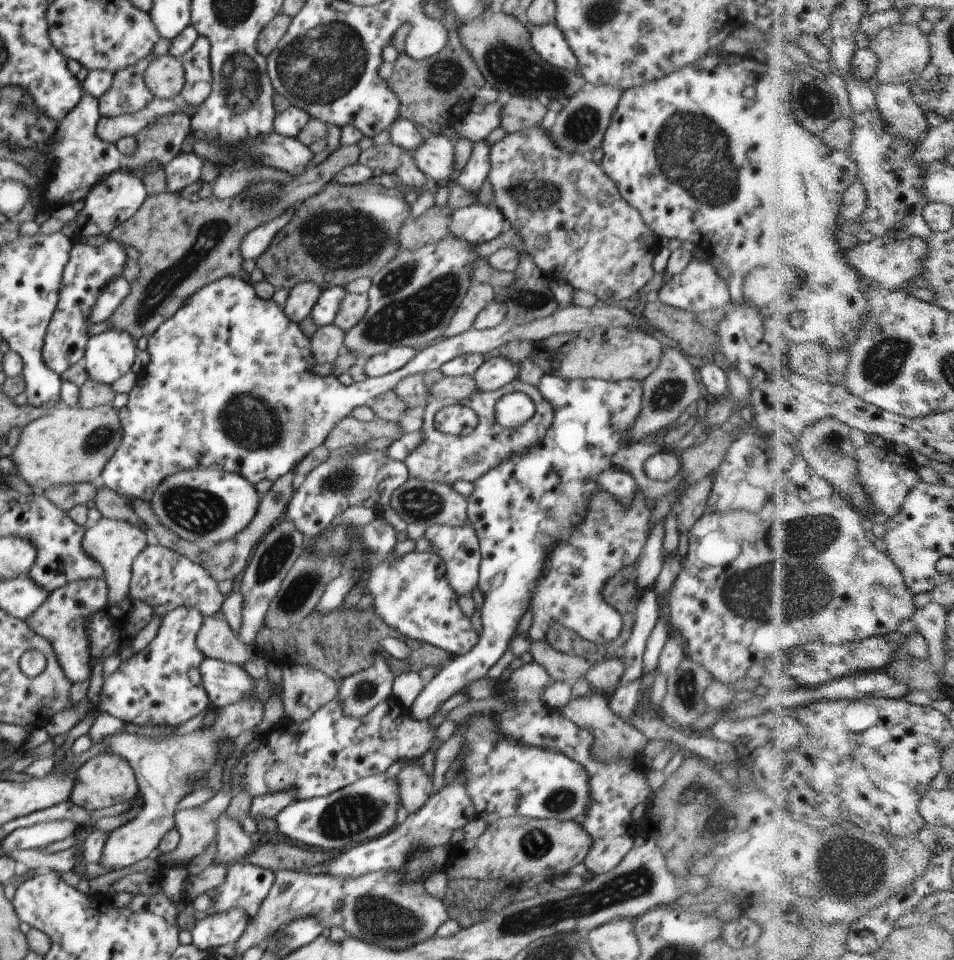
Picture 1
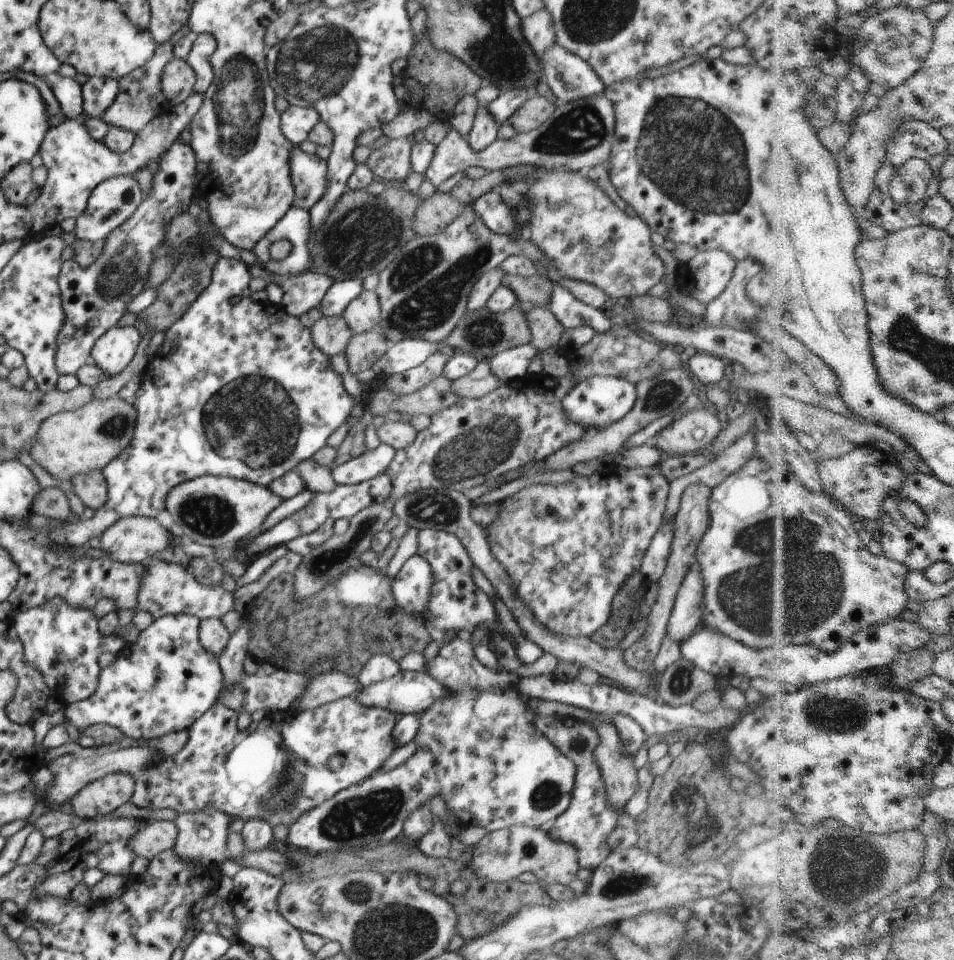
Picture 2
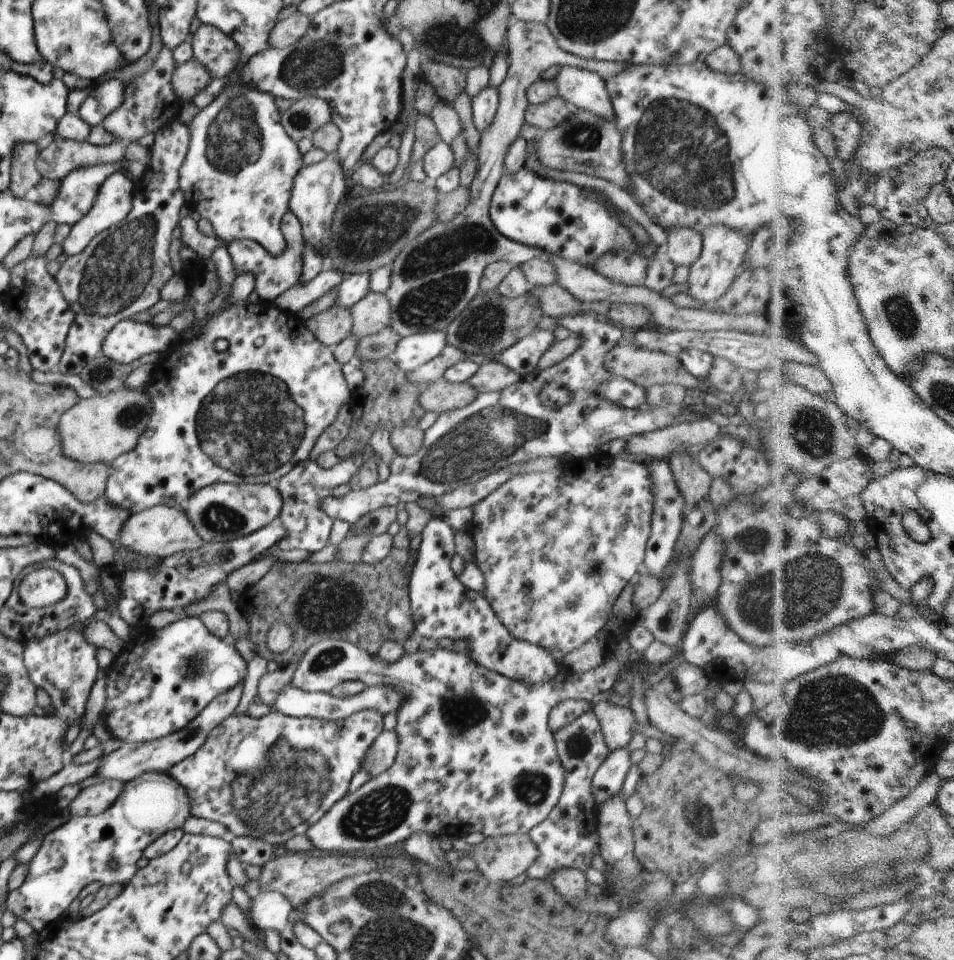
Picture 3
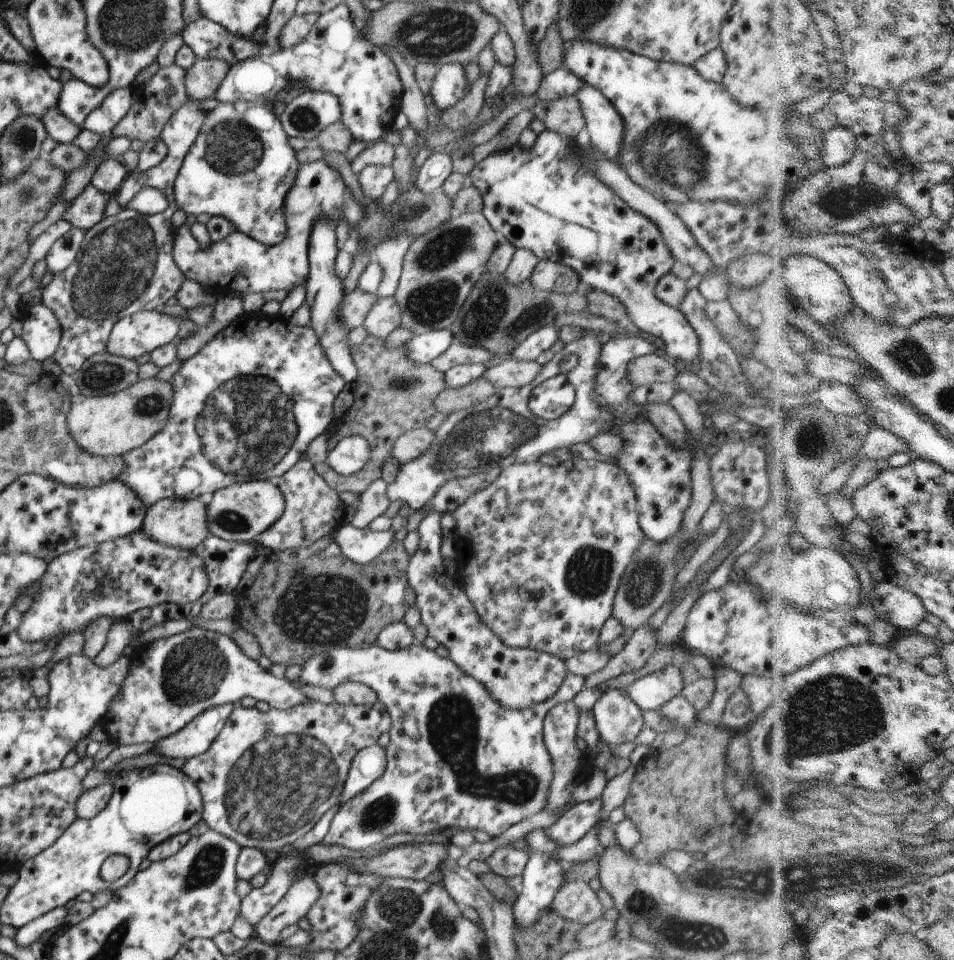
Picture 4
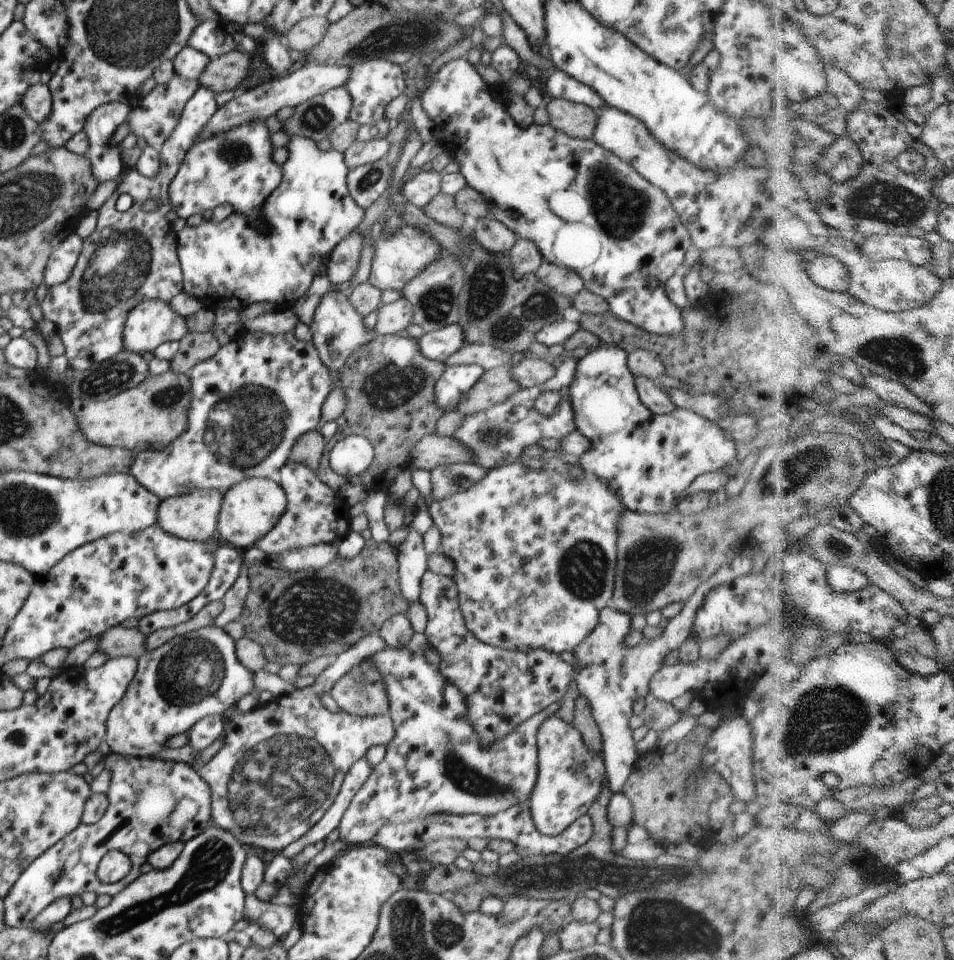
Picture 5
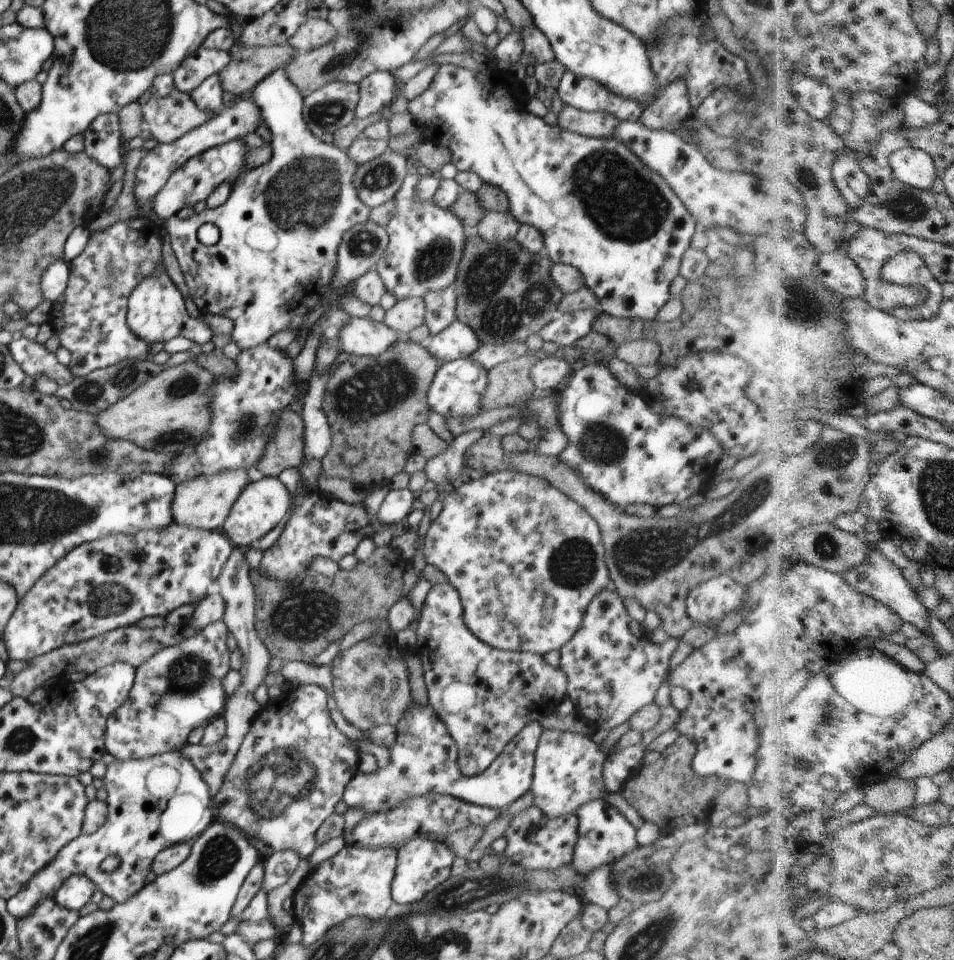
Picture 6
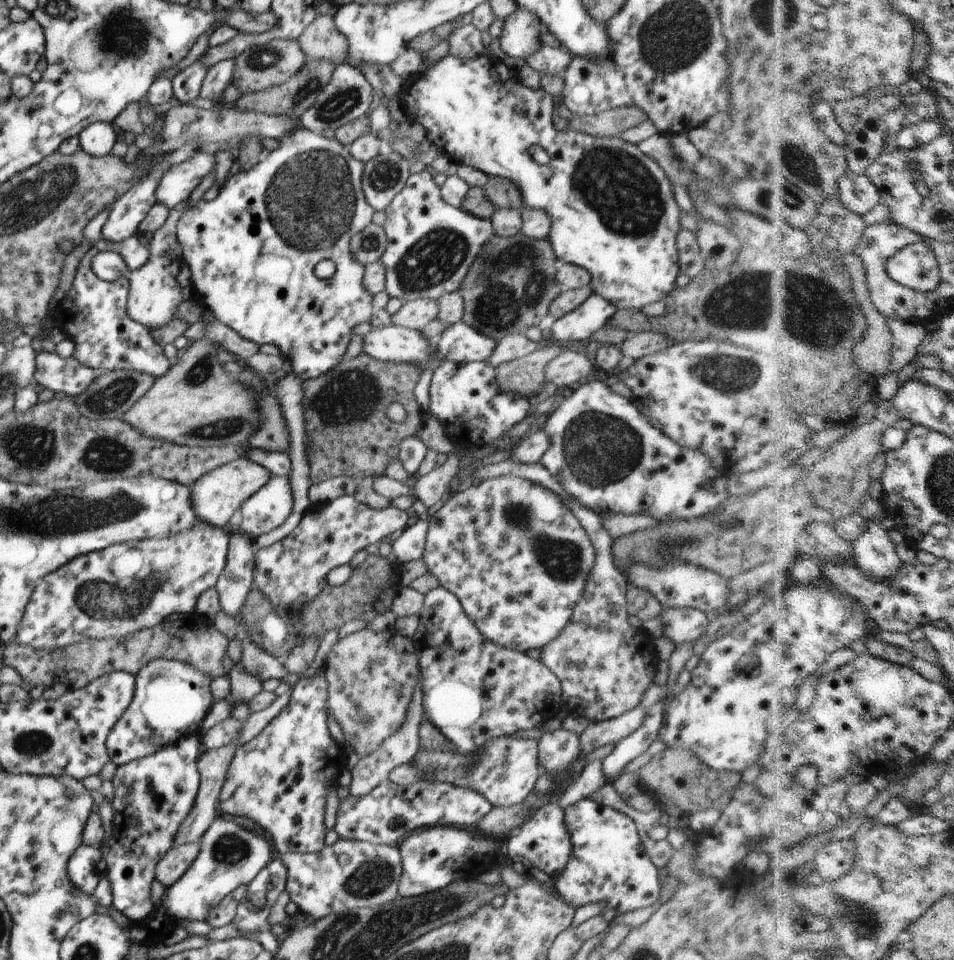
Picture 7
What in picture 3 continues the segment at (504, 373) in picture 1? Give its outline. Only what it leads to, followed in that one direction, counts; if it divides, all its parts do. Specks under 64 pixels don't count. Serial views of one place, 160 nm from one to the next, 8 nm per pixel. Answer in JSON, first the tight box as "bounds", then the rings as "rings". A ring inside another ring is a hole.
{"bounds":[499,329,554,376],"rings":[[[535,329],[532,334],[502,350],[499,361],[518,376],[532,374],[542,356],[554,345],[553,332]]]}

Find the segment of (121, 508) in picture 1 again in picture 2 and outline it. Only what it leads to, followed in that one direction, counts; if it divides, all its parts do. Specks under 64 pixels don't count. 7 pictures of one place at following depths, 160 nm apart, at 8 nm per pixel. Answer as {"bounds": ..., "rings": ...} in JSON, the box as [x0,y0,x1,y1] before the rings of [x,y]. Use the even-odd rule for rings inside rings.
{"bounds":[71,470,108,511],"rings":[[[94,470],[82,477],[71,480],[76,496],[84,503],[85,508],[98,511],[108,500],[107,482],[101,470]]]}

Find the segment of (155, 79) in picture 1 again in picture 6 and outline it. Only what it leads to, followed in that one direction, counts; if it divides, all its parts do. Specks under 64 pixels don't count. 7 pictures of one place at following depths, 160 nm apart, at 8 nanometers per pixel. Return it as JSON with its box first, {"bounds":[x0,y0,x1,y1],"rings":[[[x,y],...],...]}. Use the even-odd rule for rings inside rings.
{"bounds":[219,43,297,96],"rings":[[[289,43],[265,47],[240,47],[230,52],[230,62],[219,73],[221,87],[224,91],[234,93],[237,96],[249,96],[253,88],[263,81],[269,74],[278,69],[284,69],[296,56],[297,52]]]}

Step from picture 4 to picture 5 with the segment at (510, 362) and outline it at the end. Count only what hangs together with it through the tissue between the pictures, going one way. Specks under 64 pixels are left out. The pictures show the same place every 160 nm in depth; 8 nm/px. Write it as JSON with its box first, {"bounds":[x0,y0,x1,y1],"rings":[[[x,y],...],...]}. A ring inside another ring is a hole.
{"bounds":[510,357,556,388],"rings":[[[525,357],[514,363],[510,374],[520,384],[521,388],[546,385],[556,373],[556,368],[550,361],[542,358]]]}

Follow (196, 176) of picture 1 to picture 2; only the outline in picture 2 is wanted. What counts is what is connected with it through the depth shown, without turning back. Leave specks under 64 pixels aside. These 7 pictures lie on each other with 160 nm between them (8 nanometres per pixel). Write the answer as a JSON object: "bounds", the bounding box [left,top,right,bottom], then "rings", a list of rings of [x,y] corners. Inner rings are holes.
{"bounds":[54,139,196,376],"rings":[[[179,139],[160,156],[158,163],[158,172],[154,174],[150,194],[143,198],[142,204],[126,222],[110,232],[104,242],[102,254],[86,267],[80,266],[73,259],[62,264],[58,286],[60,298],[62,298],[64,322],[62,322],[60,333],[56,336],[56,357],[54,358],[59,376],[76,375],[82,366],[91,362],[92,348],[96,340],[110,328],[117,327],[118,320],[126,313],[128,302],[145,290],[149,268],[155,262],[154,250],[163,245],[164,234],[168,230],[170,220],[182,212],[187,212],[191,201],[195,200],[193,197],[196,188],[196,160],[192,148]]]}

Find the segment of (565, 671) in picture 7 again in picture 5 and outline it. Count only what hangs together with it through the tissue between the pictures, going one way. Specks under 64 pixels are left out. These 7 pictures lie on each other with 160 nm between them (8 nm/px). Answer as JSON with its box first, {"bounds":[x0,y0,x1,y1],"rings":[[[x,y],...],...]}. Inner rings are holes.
{"bounds":[572,547,764,793],"rings":[[[756,547],[751,552],[736,555],[729,564],[724,564],[704,584],[700,584],[692,597],[684,603],[684,608],[680,610],[680,613],[665,624],[662,636],[658,636],[654,640],[644,638],[638,646],[628,648],[624,644],[624,637],[631,631],[631,616],[613,610],[611,607],[606,607],[600,612],[600,620],[598,620],[596,628],[592,630],[592,634],[588,634],[588,638],[584,638],[584,642],[580,642],[580,646],[576,646],[576,650],[572,652],[578,666],[580,666],[580,670],[573,674],[573,679],[578,684],[580,695],[588,700],[592,717],[600,730],[601,754],[612,793],[623,791],[624,784],[631,777],[635,762],[639,758],[636,755],[633,731],[628,725],[634,714],[634,702],[640,696],[647,697],[649,695],[650,680],[663,666],[664,656],[676,648],[680,649],[680,646],[693,633],[694,618],[702,606],[702,602],[704,602],[704,596],[720,584],[757,571],[762,564],[763,550],[764,547]]]}

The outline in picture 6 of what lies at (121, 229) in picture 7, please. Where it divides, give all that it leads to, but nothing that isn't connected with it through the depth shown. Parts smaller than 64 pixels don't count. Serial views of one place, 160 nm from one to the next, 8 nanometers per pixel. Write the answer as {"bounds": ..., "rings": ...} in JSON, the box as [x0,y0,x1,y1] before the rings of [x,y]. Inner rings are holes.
{"bounds":[133,96,262,210],"rings":[[[243,96],[240,100],[236,100],[234,104],[228,107],[224,106],[208,122],[186,133],[178,140],[171,143],[160,143],[154,147],[142,158],[135,173],[133,192],[136,204],[143,210],[149,209],[155,194],[158,194],[158,191],[166,184],[170,175],[177,168],[180,168],[180,166],[196,155],[202,154],[206,149],[211,149],[233,141],[245,134],[255,132],[260,126],[260,119],[262,119],[261,112],[256,103],[249,96]]]}

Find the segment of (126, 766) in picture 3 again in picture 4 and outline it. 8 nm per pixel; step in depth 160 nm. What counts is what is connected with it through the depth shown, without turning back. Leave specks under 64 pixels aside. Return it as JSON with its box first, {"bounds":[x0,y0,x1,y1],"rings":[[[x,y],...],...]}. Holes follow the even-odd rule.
{"bounds":[151,704,234,759],"rings":[[[220,704],[204,710],[182,730],[154,744],[151,752],[166,758],[190,759],[204,754],[220,734],[234,704]]]}

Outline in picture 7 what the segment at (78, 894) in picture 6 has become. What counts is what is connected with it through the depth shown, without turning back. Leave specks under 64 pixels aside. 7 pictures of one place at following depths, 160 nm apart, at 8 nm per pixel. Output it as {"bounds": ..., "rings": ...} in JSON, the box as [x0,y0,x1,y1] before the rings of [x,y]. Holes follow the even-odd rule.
{"bounds":[67,843,107,895],"rings":[[[82,843],[70,857],[67,873],[79,891],[92,895],[107,870],[103,852],[95,846]]]}

